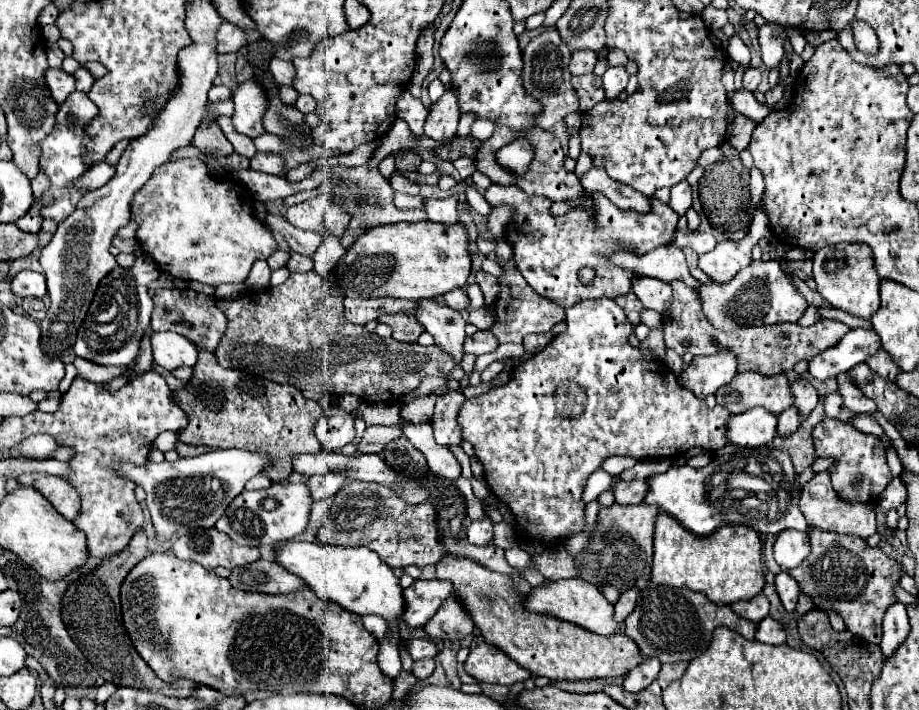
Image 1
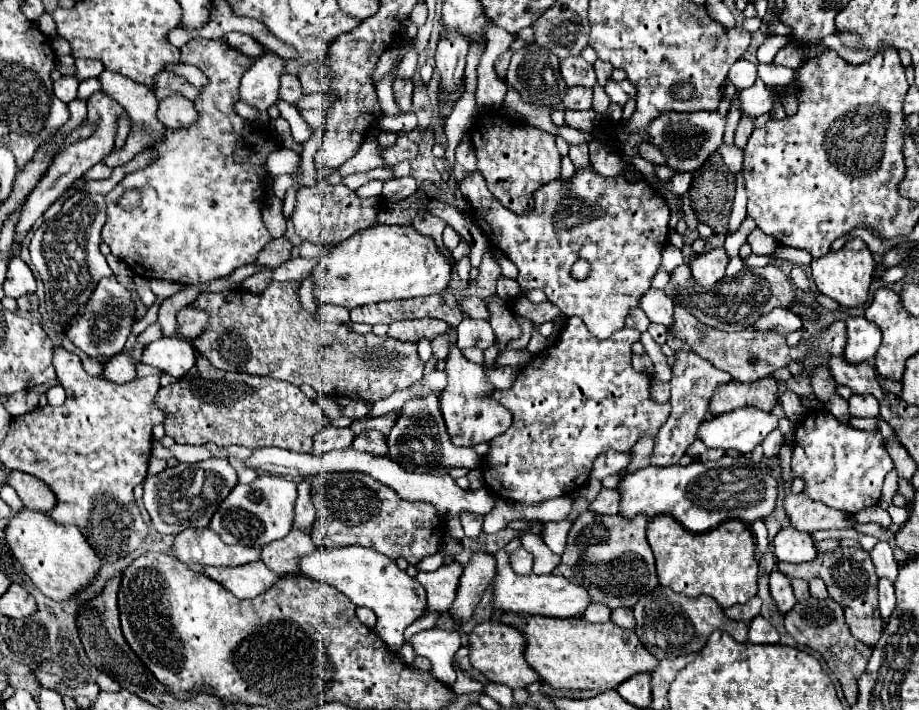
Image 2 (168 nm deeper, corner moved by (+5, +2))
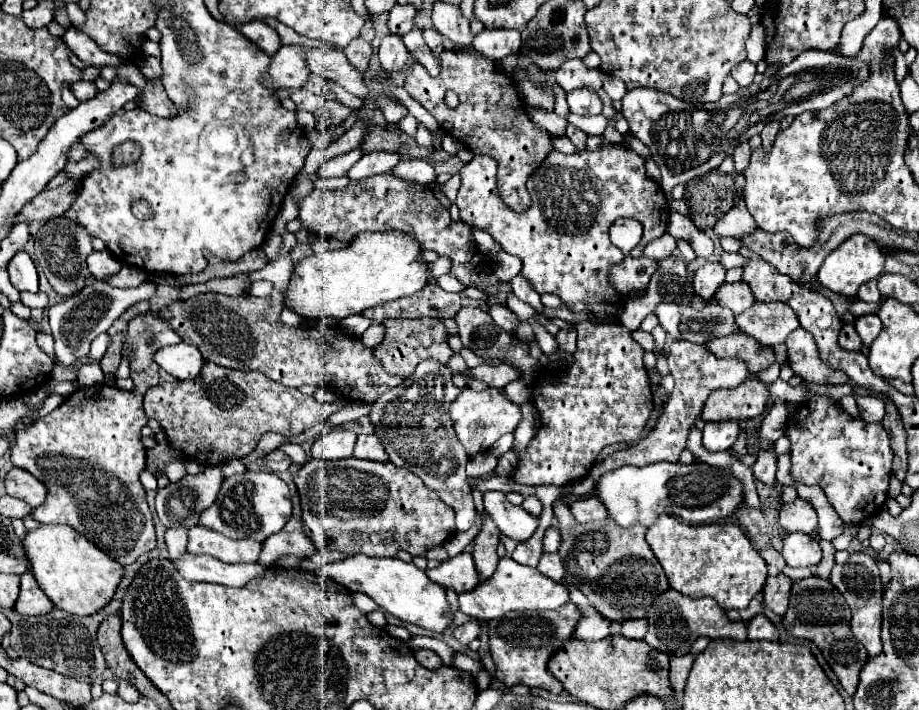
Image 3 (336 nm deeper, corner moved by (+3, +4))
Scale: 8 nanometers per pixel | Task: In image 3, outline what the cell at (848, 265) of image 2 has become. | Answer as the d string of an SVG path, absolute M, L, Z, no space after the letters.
M856 233L856 235L848 237L838 249L834 249L824 259L824 263L818 271L818 281L822 287L826 287L834 293L840 293L844 297L856 297L862 283L868 283L868 281L876 279L878 275L882 275L884 259L886 259L886 253L880 251L880 247L876 247L874 239L868 239L866 235Z

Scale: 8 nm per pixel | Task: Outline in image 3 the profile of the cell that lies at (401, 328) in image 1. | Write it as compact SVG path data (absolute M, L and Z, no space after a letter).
M424 317L424 319L386 319L382 325L386 327L386 335L384 335L384 341L378 345L380 353L374 353L374 355L382 363L382 367L392 375L398 375L398 377L406 379L406 377L412 375L412 371L418 367L418 363L422 363L426 359L434 359L434 361L446 365L448 359L454 355L454 351L446 343L448 331L444 329L440 319L432 319L432 317Z

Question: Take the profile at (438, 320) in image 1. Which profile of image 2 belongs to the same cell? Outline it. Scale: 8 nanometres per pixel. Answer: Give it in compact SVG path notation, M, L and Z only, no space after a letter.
M454 343L450 345L446 355L446 373L448 373L448 387L440 393L438 401L452 445L472 447L476 443L486 443L496 435L504 433L512 425L510 411L490 399L492 387L484 379L484 367L468 361Z

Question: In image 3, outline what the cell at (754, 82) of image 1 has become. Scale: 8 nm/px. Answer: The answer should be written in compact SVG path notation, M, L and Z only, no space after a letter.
M742 61L738 67L732 69L732 77L738 81L740 87L748 87L754 81L754 75L756 75L756 65L748 61Z

